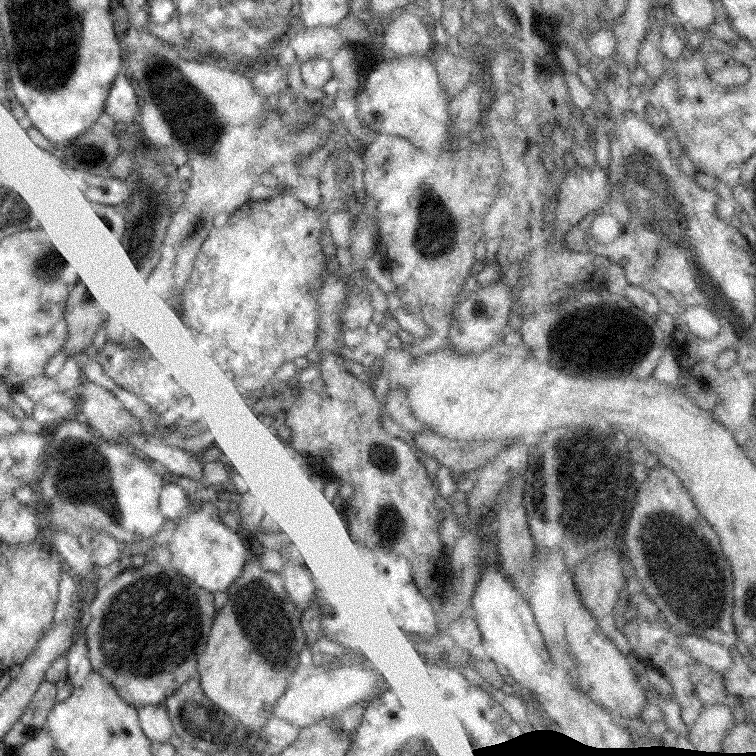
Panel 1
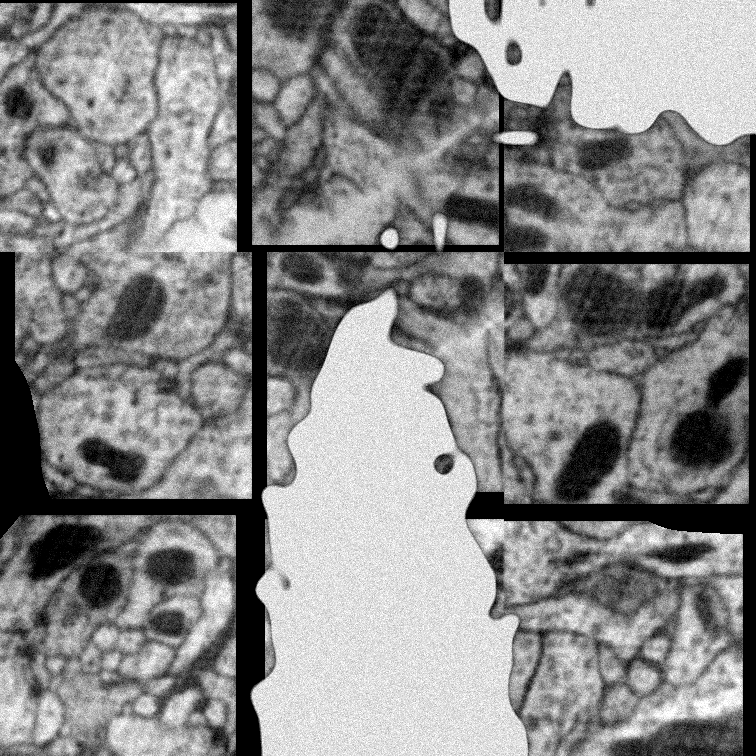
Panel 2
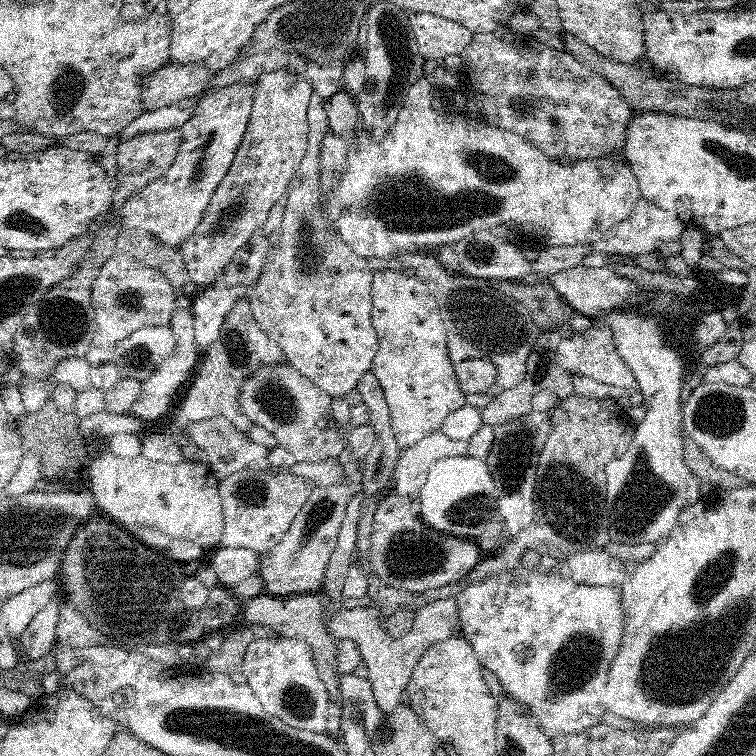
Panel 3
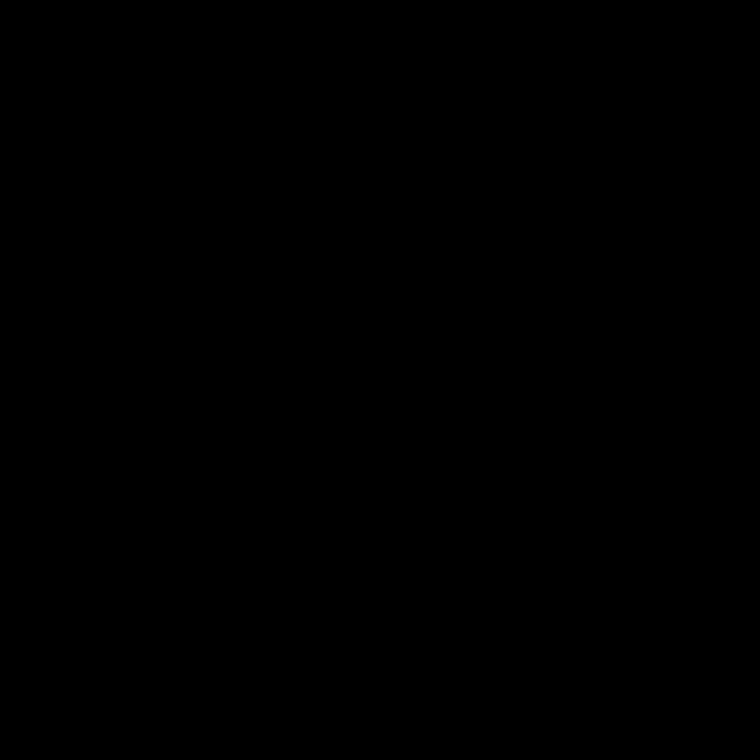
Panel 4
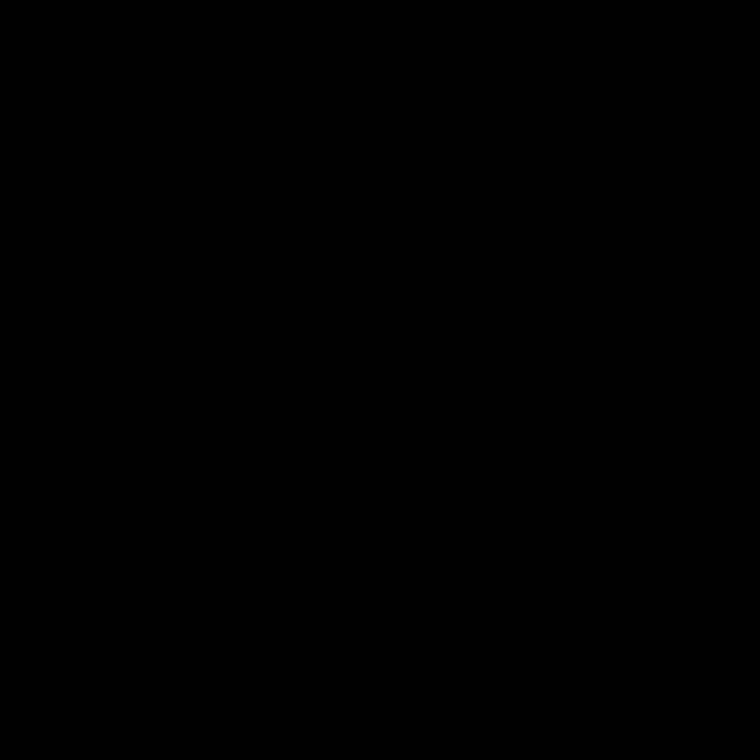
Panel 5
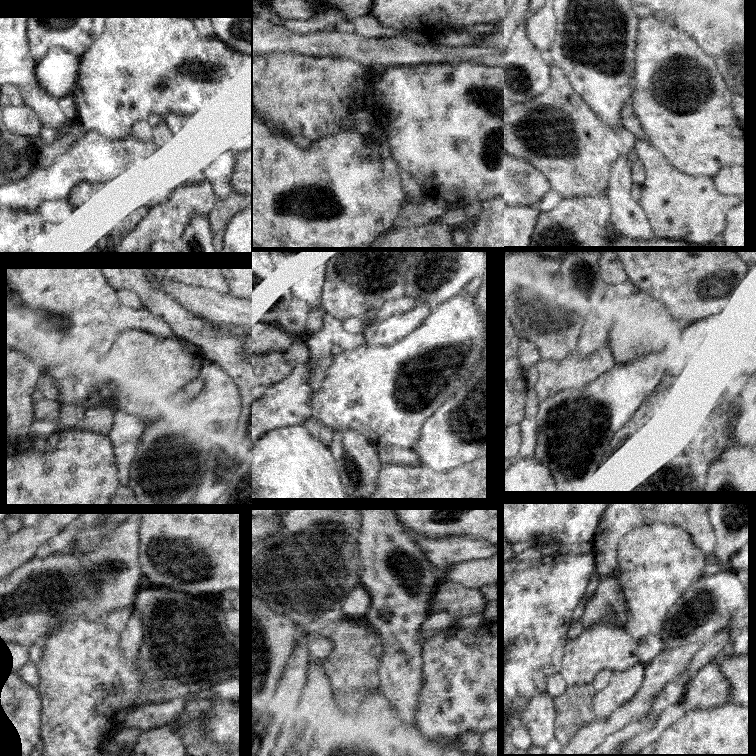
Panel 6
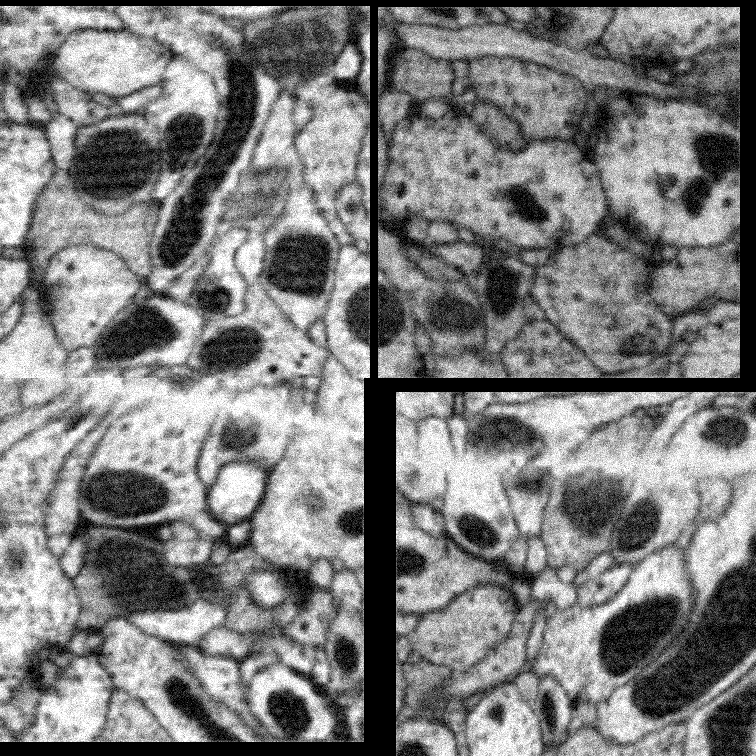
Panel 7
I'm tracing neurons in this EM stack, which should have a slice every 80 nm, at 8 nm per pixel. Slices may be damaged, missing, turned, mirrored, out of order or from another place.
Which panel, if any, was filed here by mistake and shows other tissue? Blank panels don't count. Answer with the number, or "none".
1

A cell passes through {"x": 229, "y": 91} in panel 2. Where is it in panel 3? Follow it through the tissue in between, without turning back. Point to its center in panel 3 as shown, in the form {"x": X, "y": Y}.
{"x": 486, "y": 326}

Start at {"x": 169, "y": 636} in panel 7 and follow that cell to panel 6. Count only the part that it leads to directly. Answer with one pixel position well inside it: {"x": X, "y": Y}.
{"x": 95, "y": 157}

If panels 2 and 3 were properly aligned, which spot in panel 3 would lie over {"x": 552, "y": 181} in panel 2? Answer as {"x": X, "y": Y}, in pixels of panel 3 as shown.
{"x": 484, "y": 138}

